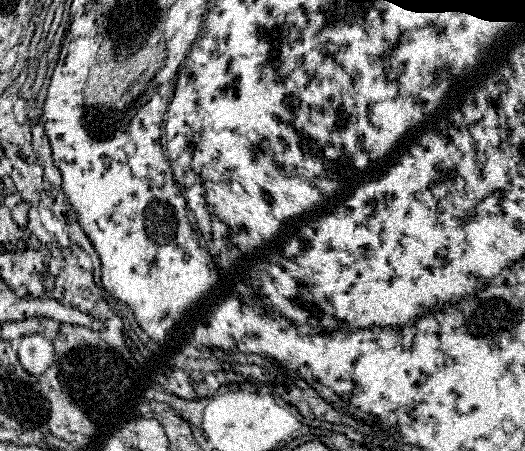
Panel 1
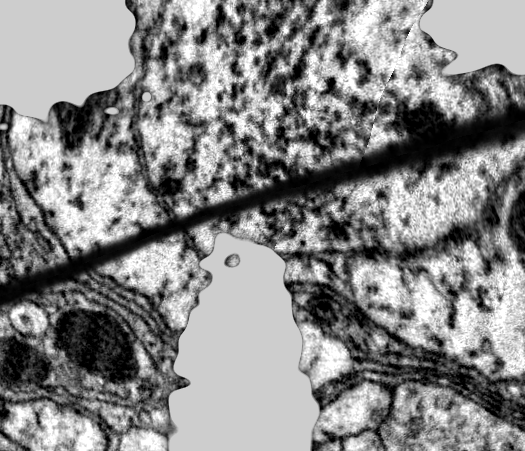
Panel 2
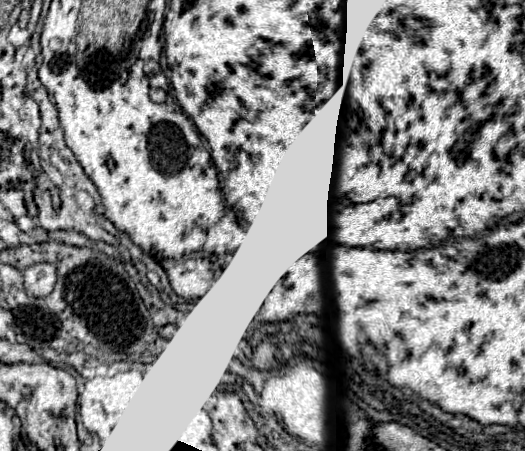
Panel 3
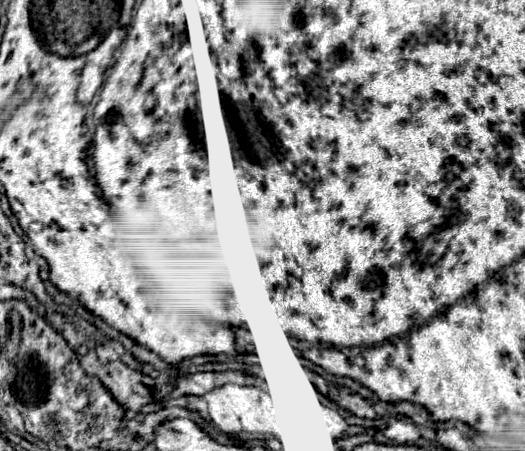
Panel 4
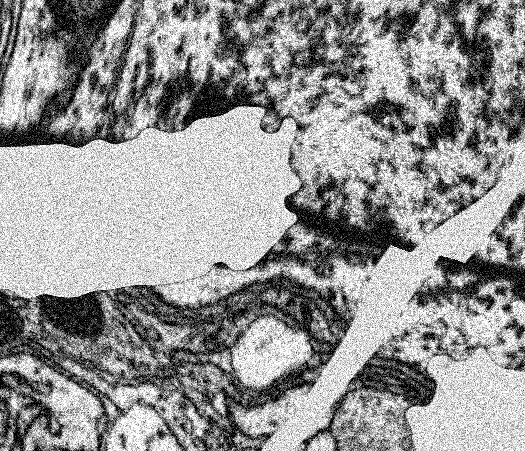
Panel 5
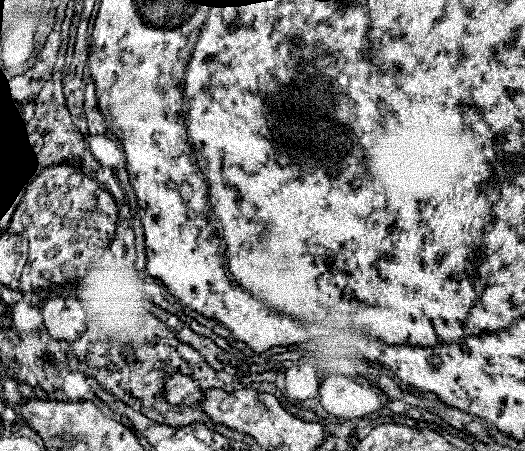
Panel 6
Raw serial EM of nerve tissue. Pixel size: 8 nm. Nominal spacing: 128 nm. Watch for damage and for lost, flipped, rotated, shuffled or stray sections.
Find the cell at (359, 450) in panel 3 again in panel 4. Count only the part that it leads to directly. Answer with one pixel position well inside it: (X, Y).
(179, 437)

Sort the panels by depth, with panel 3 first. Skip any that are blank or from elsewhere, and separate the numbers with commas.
3, 1, 2, 5, 4, 6

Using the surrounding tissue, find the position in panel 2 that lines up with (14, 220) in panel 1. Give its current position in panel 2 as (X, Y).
(1, 267)

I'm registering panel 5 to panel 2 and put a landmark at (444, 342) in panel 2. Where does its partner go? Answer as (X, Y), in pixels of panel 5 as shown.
(411, 360)

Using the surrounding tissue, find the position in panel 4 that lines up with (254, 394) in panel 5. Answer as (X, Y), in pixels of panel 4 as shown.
(224, 446)

